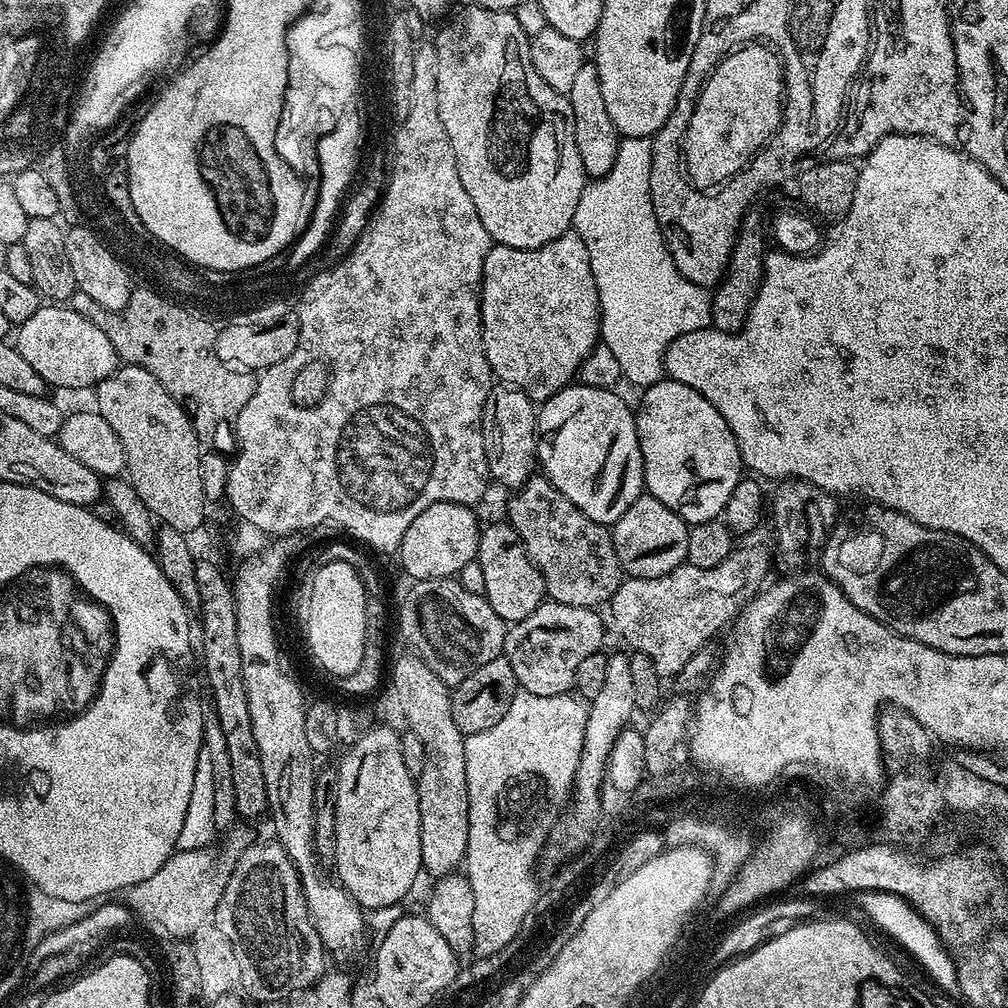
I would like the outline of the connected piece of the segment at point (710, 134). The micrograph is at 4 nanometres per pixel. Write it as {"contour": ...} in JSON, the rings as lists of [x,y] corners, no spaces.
{"contour":[[[760,42],[743,45],[731,52],[714,71],[708,73],[692,105],[690,126],[684,135],[684,164],[694,186],[711,189],[711,184],[727,185],[731,176],[739,176],[768,141],[780,131],[784,119],[786,93],[784,90],[784,65],[771,47]]]}

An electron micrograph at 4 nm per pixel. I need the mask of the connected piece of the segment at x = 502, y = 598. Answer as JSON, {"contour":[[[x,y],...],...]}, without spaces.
{"contour":[[[501,522],[489,528],[487,525],[481,531],[475,559],[480,563],[478,580],[484,585],[483,597],[490,602],[490,606],[494,606],[494,614],[498,614],[498,618],[514,625],[522,618],[534,614],[534,610],[538,610],[538,606],[544,603],[546,593],[542,574],[534,562],[530,562],[526,546],[511,524]]]}

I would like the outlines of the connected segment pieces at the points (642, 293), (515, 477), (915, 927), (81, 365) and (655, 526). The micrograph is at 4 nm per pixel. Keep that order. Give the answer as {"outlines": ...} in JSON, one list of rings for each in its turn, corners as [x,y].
{"outlines":[[[[626,136],[620,141],[618,158],[614,158],[614,166],[605,176],[595,177],[591,182],[585,183],[582,190],[582,198],[578,198],[578,210],[574,210],[572,228],[577,236],[586,242],[586,250],[590,254],[590,270],[594,274],[594,286],[598,286],[598,302],[600,303],[600,340],[614,354],[620,367],[621,377],[625,381],[629,380],[632,384],[637,384],[640,390],[649,388],[652,384],[657,384],[665,375],[664,371],[664,352],[682,334],[690,334],[699,328],[707,328],[712,322],[712,297],[709,289],[703,288],[700,284],[695,284],[686,279],[676,268],[672,261],[672,255],[668,252],[668,243],[664,241],[664,235],[660,229],[658,218],[654,214],[654,206],[650,198],[650,166],[652,165],[652,140],[647,136]]],[[[493,387],[484,407],[484,449],[488,459],[488,474],[507,490],[521,488],[534,475],[536,459],[537,405],[519,388]]],[[[862,892],[855,897],[856,904],[885,932],[893,936],[922,967],[928,971],[928,976],[944,992],[949,992],[954,998],[960,996],[958,974],[955,973],[954,962],[945,948],[945,941],[938,935],[936,929],[910,907],[905,900],[894,894],[885,892]]],[[[42,306],[34,318],[19,325],[17,332],[20,333],[14,337],[14,343],[22,358],[26,358],[26,362],[30,362],[44,379],[45,385],[53,389],[91,389],[118,367],[118,357],[110,338],[70,306]]],[[[641,494],[610,528],[621,569],[632,578],[658,578],[670,574],[687,561],[689,527],[681,516],[666,506],[666,502],[658,502],[658,498]]]]}

